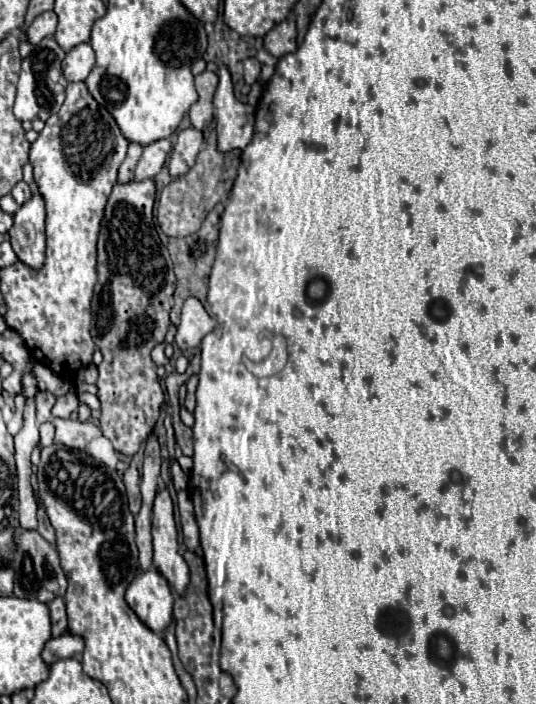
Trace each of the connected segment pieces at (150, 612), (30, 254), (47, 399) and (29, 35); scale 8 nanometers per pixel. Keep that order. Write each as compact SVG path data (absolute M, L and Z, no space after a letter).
M157 568L139 570L125 592L125 600L153 632L163 632L173 620L175 596Z
M37 194L15 212L15 224L9 230L11 246L17 258L39 270L45 264L45 204Z
M37 394L37 424L51 420L51 408L55 404L53 394Z
M45 12L45 14L39 14L25 30L25 40L29 44L37 44L41 42L43 38L51 36L55 32L55 26L57 26L57 16L55 12Z

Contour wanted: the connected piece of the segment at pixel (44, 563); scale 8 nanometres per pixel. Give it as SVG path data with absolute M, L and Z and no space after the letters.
M15 530L15 552L11 556L15 568L15 596L39 602L51 602L55 596L65 596L67 578L59 564L57 550L37 530Z

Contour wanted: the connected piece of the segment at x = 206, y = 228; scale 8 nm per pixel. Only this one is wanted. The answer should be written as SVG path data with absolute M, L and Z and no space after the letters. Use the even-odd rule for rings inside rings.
M217 204L205 218L203 226L195 232L189 234L185 238L169 238L169 254L173 258L173 266L175 266L175 278L177 278L177 288L173 294L173 310L171 310L171 322L177 324L179 322L179 314L181 314L181 304L185 298L195 296L197 300L205 302L207 296L207 282L209 282L209 272L215 260L215 248L217 248L217 234L219 234L219 216L223 212L223 204Z

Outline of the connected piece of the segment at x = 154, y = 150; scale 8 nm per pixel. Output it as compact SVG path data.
M167 138L151 142L149 146L143 146L143 154L135 168L135 180L155 178L155 174L161 170L163 162L165 162L169 150L171 150L171 142Z

